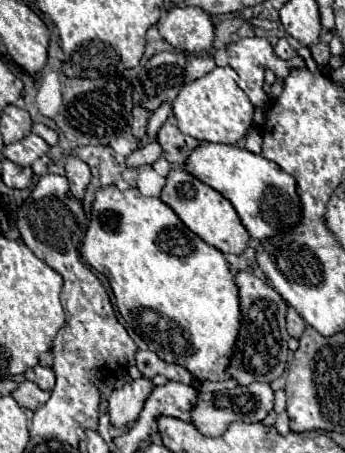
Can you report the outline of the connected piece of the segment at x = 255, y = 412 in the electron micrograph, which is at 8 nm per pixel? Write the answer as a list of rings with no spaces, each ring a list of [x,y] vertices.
[[[252,383],[248,387],[224,389],[224,391],[214,391],[214,393],[198,393],[196,405],[190,409],[190,417],[192,417],[192,425],[202,435],[218,437],[234,421],[244,421],[244,423],[262,421],[272,407],[274,407],[274,391],[270,389],[270,385],[268,383]]]

